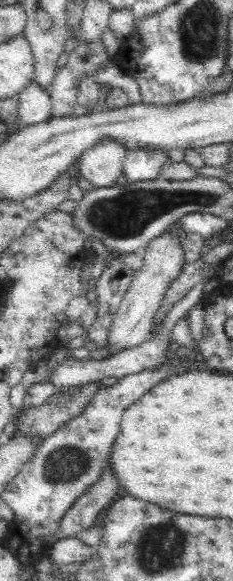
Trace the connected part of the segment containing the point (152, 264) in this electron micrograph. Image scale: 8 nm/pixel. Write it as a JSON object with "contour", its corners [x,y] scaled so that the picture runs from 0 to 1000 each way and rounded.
{"contour":[[[755,387],[725,389],[682,408],[657,410],[635,423],[609,432],[618,437],[618,458],[575,470],[575,482],[541,503],[511,534],[489,544],[472,570],[464,571],[459,592],[472,613],[515,609],[532,602],[601,596],[644,583],[644,571],[657,570],[657,549],[665,539],[687,532],[712,499],[798,454],[790,449],[790,430],[755,410],[730,406],[755,399]]]}

